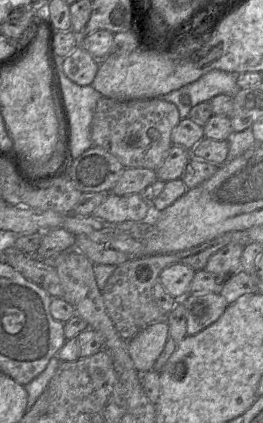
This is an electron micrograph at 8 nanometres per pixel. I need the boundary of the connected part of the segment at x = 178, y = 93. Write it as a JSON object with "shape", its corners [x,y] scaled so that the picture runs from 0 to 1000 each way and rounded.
{"shape":[[[806,165],[753,189],[601,232],[665,246],[684,279],[703,281],[715,279],[726,258],[768,241],[795,241],[829,225],[886,227],[909,213],[897,180],[882,173]]]}

